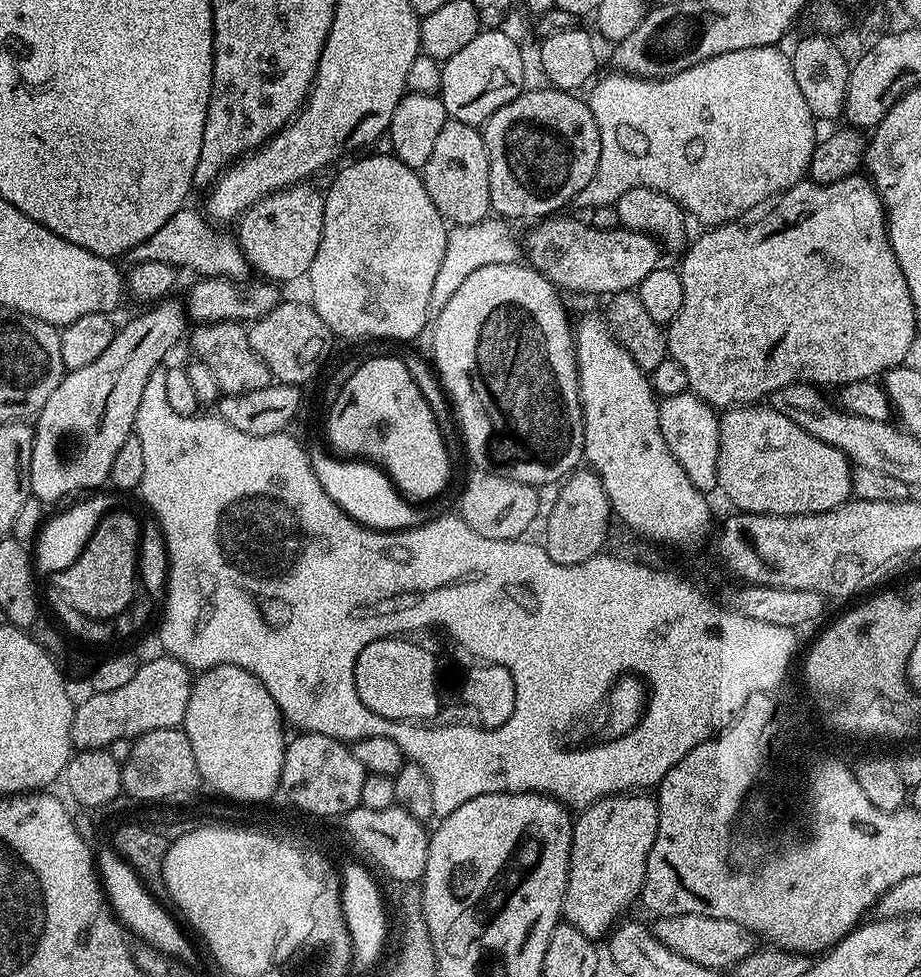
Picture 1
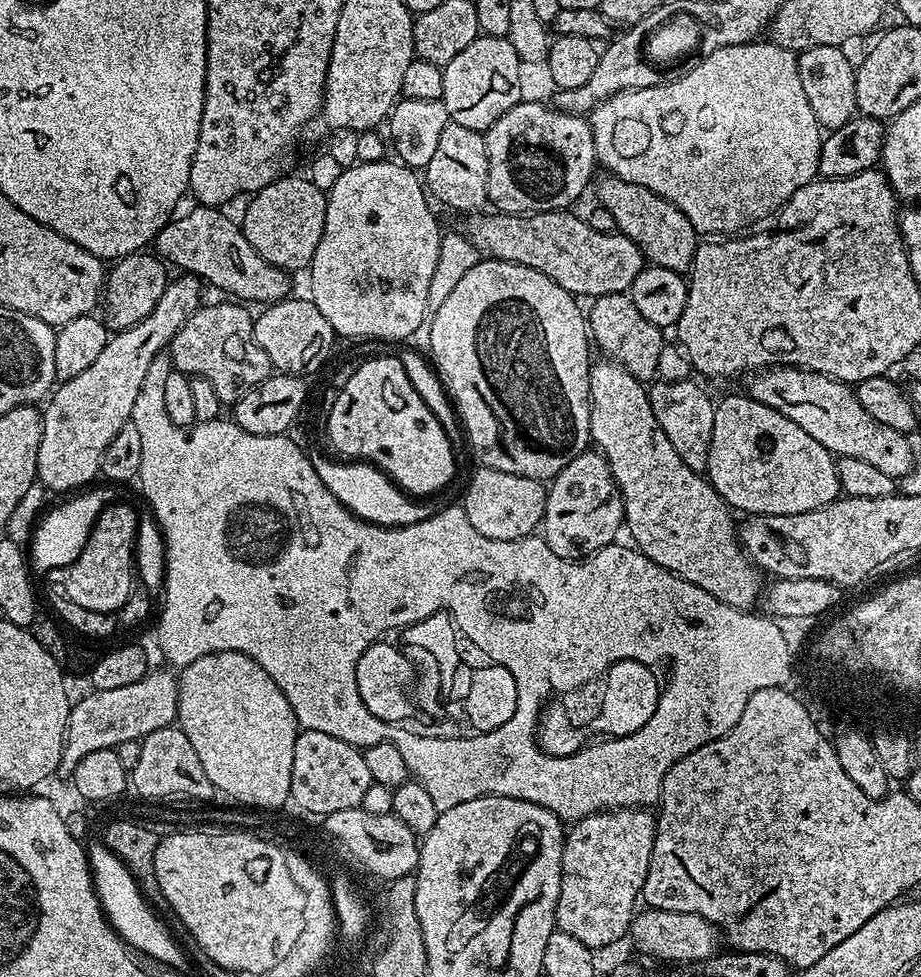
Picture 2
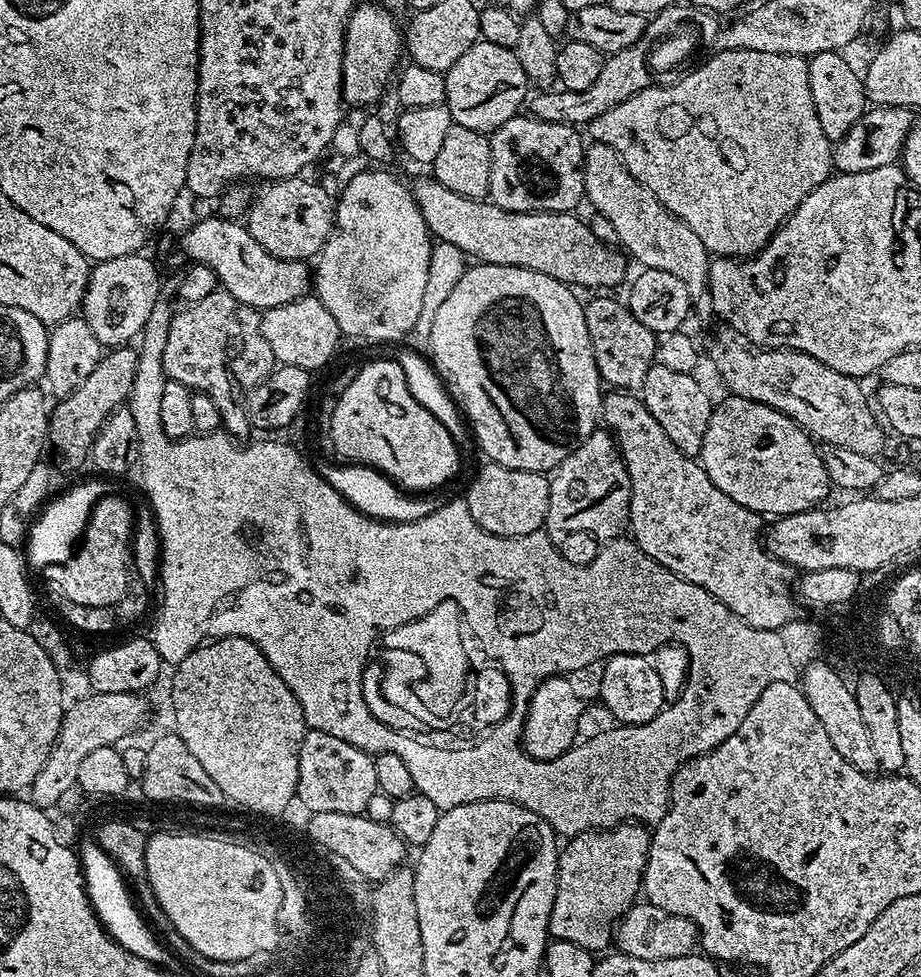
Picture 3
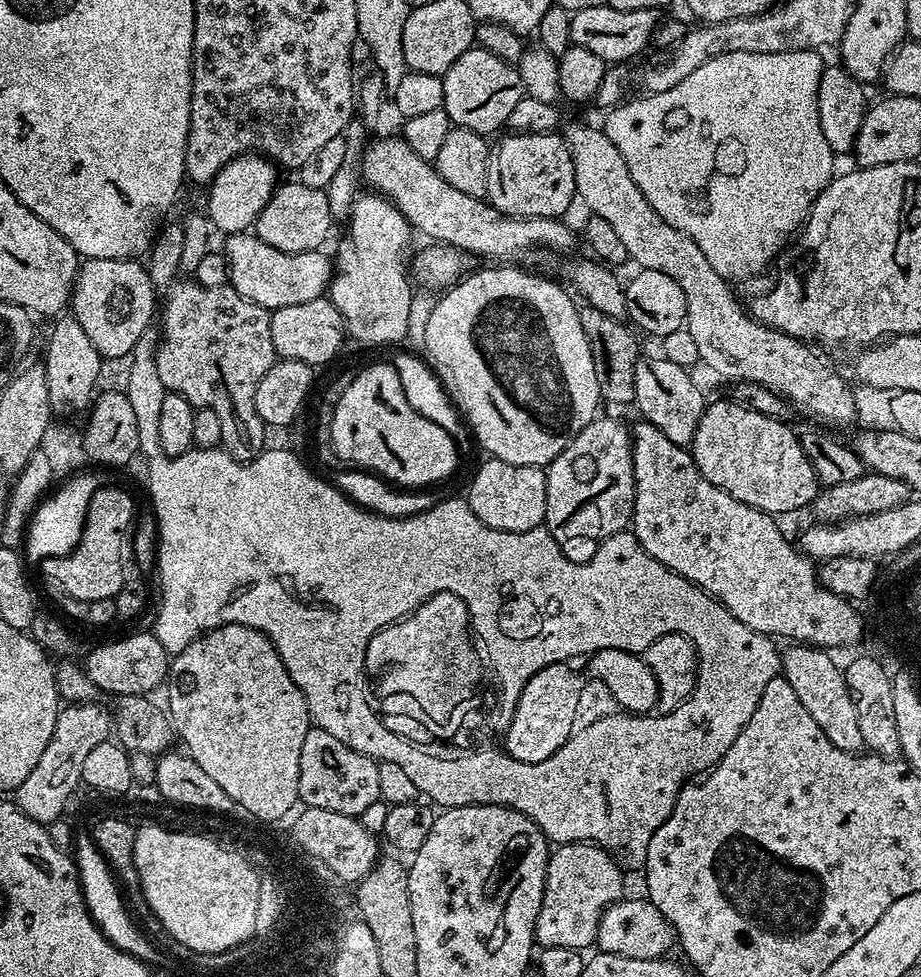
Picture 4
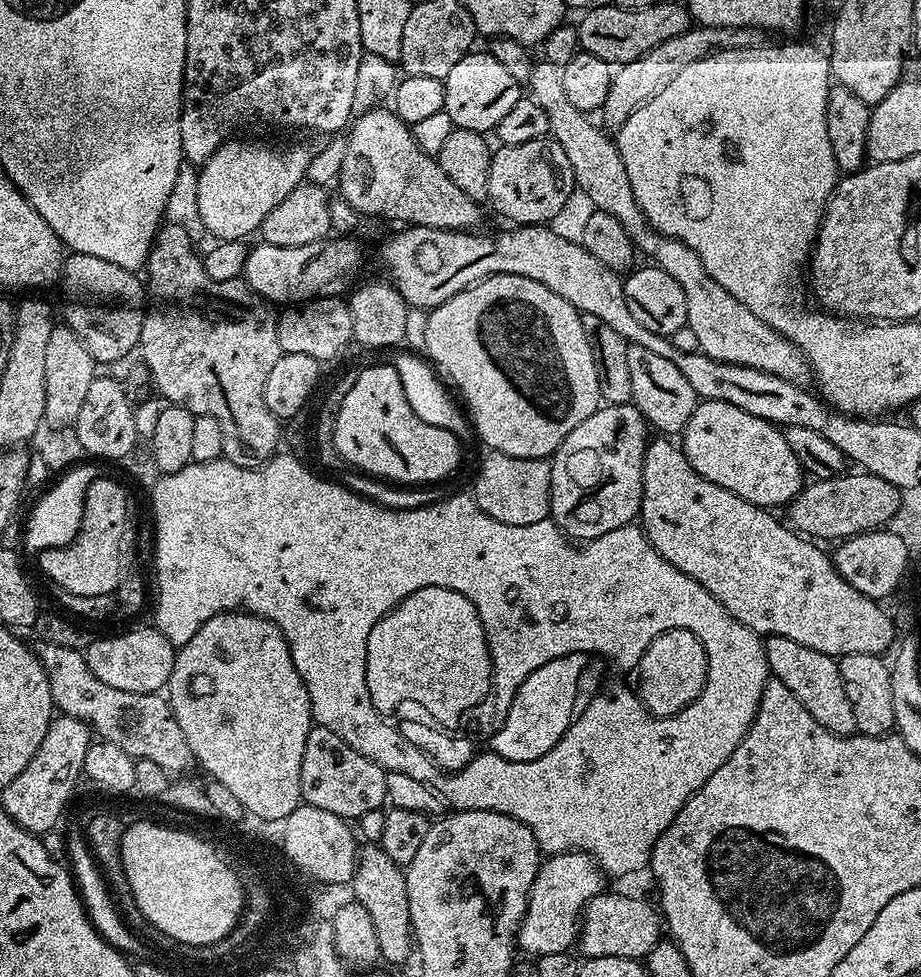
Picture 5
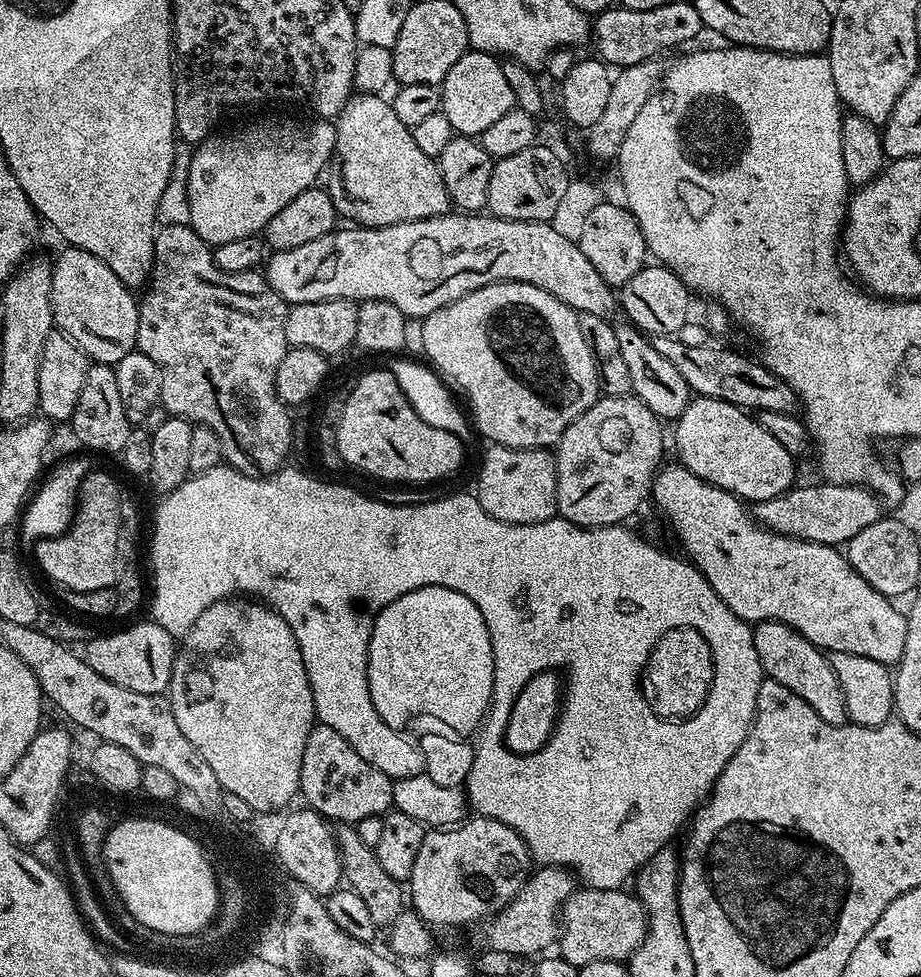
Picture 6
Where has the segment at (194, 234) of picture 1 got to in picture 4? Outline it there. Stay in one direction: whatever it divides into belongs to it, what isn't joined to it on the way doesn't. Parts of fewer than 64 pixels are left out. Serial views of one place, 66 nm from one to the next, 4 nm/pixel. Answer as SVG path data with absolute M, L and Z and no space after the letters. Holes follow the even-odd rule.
M248 232L229 235L225 240L228 241L225 244L223 241L222 252L228 258L228 278L231 287L236 288L238 294L242 294L242 298L246 298L258 306L269 310L275 310L282 306L298 306L298 302L310 302L314 298L324 296L329 291L334 264L329 257L327 260L323 256L325 254L323 251L283 252L274 250L274 246L266 246L266 242L262 242L255 234Z

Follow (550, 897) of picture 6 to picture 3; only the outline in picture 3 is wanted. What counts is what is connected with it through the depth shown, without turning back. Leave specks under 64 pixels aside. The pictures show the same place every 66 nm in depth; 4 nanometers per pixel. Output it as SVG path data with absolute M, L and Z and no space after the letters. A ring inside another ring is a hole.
M625 822L613 828L580 832L565 843L568 844L565 848L563 845L559 849L556 857L556 893L548 919L548 935L552 940L574 942L574 946L582 946L593 954L603 953L608 948L607 944L613 943L616 925L641 895L649 839L650 832L645 825Z

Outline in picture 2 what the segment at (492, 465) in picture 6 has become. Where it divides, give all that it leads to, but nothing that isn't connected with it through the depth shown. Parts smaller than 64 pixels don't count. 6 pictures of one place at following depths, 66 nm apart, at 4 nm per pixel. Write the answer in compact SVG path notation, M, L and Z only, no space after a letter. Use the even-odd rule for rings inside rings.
M483 466L477 469L468 480L468 489L462 501L466 518L470 518L470 526L474 526L478 534L486 534L486 538L499 540L517 540L533 535L544 518L548 488L541 481L522 474L506 474L506 470Z

